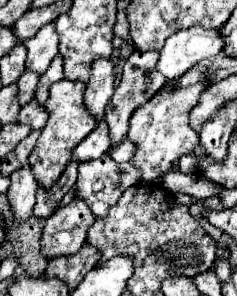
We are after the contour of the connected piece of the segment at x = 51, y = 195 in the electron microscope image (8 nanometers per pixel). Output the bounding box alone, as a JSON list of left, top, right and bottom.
[34,164,78,218]

